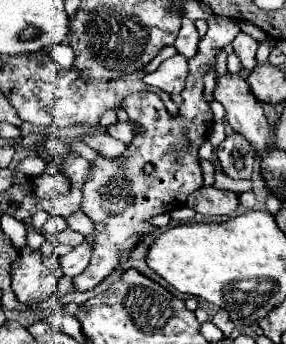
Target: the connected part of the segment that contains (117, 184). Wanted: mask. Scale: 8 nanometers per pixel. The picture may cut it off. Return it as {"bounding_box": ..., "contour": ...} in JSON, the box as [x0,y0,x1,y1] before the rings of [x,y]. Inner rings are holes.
{"bounding_box":[73,16,241,292],"contour":[[[211,16],[207,24],[209,30],[199,42],[197,54],[189,60],[189,76],[181,92],[183,102],[179,116],[167,116],[165,104],[155,92],[135,92],[125,96],[121,106],[127,110],[129,120],[139,130],[135,132],[123,156],[113,160],[97,156],[93,162],[89,162],[91,174],[81,188],[81,210],[91,218],[95,232],[93,238],[85,238],[93,250],[87,270],[73,278],[77,292],[93,290],[101,280],[105,280],[119,266],[121,254],[131,252],[137,240],[155,228],[151,224],[153,216],[185,206],[187,196],[203,186],[199,148],[207,140],[209,126],[213,124],[213,112],[203,98],[203,76],[207,66],[215,64],[217,48],[231,44],[241,32],[239,22],[223,16]],[[145,166],[153,166],[153,170],[145,172]]]}

